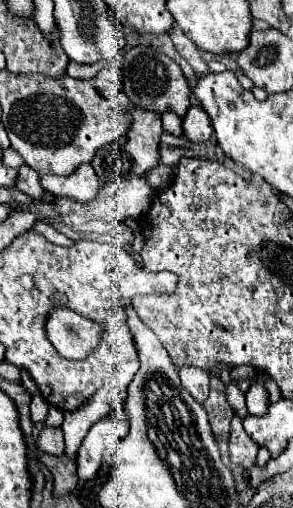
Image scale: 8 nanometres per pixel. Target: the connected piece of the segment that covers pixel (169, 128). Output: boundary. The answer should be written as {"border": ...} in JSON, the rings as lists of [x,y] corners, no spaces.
{"border":[[[163,112],[161,114],[163,118],[163,130],[173,134],[173,136],[183,136],[183,128],[181,128],[181,118],[177,114],[171,114],[171,112]]]}

